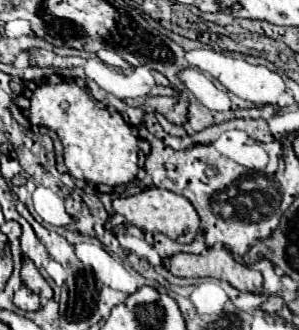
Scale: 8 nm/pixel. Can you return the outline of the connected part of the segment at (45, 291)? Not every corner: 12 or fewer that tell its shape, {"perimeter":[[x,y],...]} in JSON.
{"perimeter":[[23,261],[23,283],[41,297],[45,305],[53,289],[37,271],[33,261]]}

